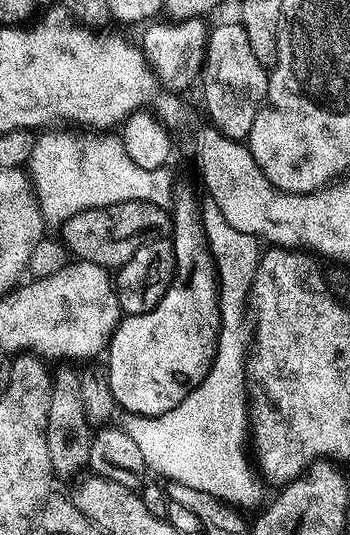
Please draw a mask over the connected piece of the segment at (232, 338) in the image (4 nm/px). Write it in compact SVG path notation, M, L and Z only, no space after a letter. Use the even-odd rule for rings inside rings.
M210 199L204 200L201 208L205 235L215 260L215 273L219 277L219 342L215 348L215 358L211 361L205 379L201 379L199 386L189 391L187 398L177 403L173 411L165 411L165 415L156 417L135 415L129 419L132 421L122 422L121 427L129 435L129 439L137 443L137 448L141 450L141 455L152 474L160 473L161 476L167 477L168 482L176 481L182 485L197 487L197 491L205 491L218 501L226 501L229 505L248 511L247 509L253 508L259 501L260 478L248 454L247 457L243 454L249 415L245 394L245 358L249 352L249 329L248 326L247 329L243 326L243 315L247 313L251 284L259 270L261 248L259 249L260 242L254 235L245 235L245 231L229 227L229 223L225 223L225 215L221 215L219 208Z

